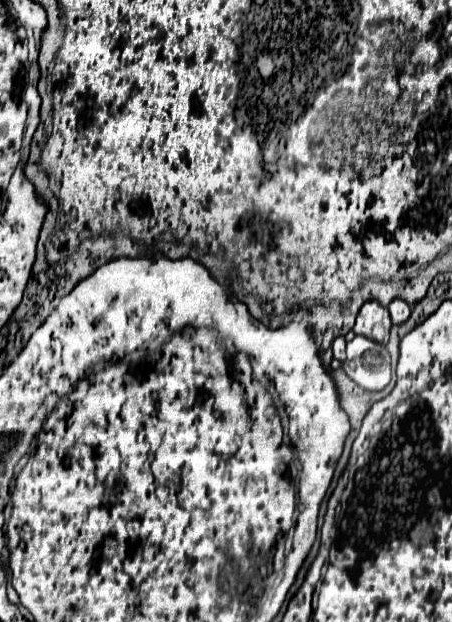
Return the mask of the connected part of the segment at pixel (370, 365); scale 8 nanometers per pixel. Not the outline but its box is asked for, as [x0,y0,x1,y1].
[343,336,391,390]

